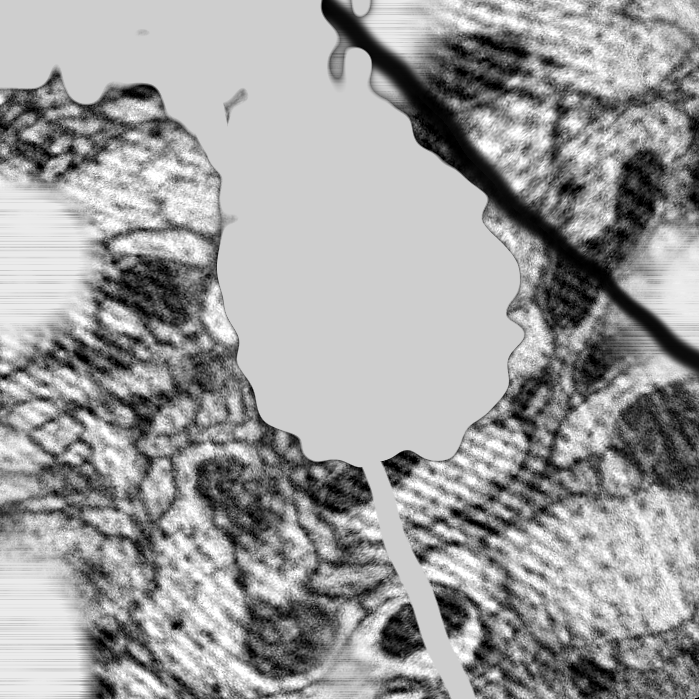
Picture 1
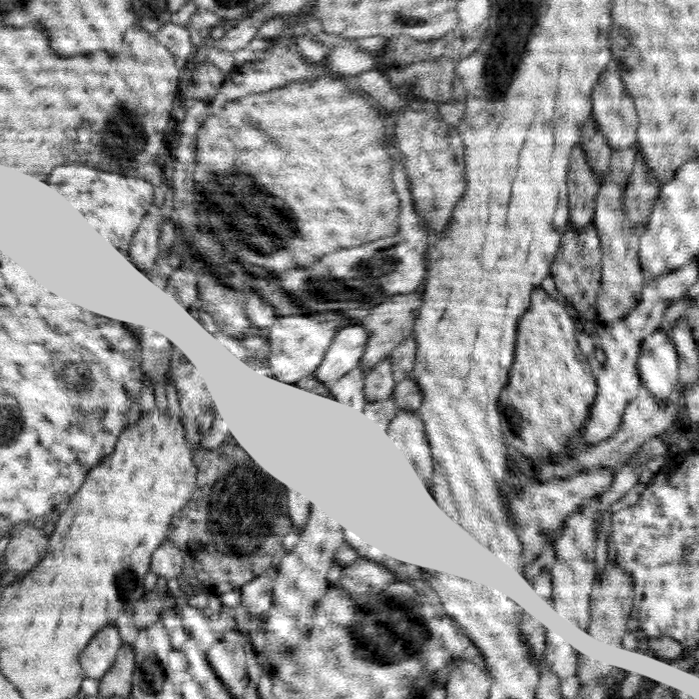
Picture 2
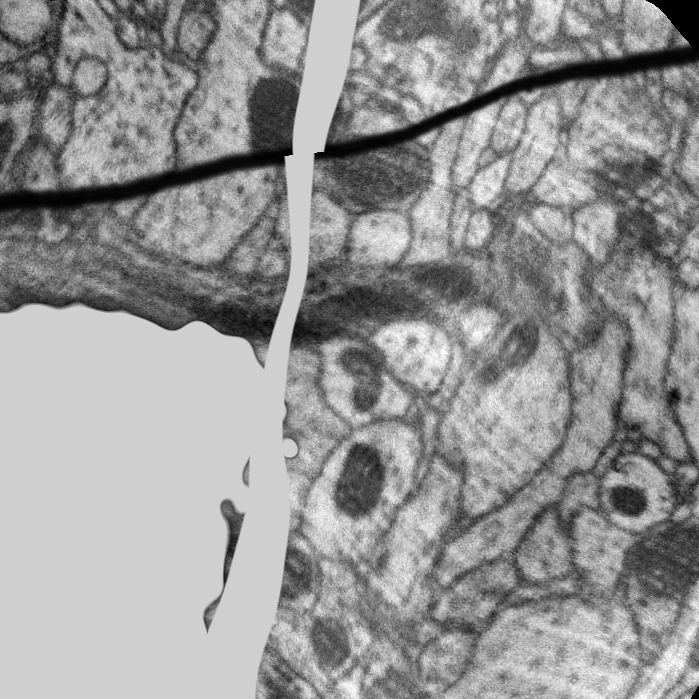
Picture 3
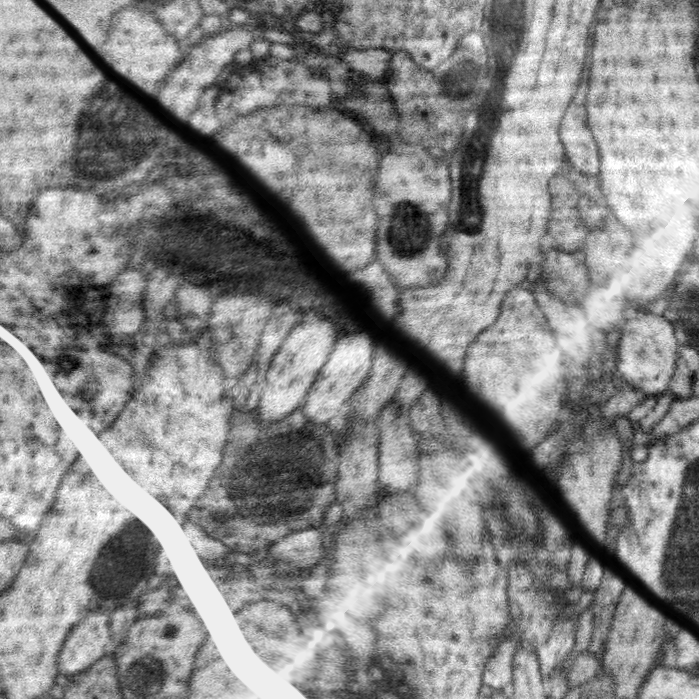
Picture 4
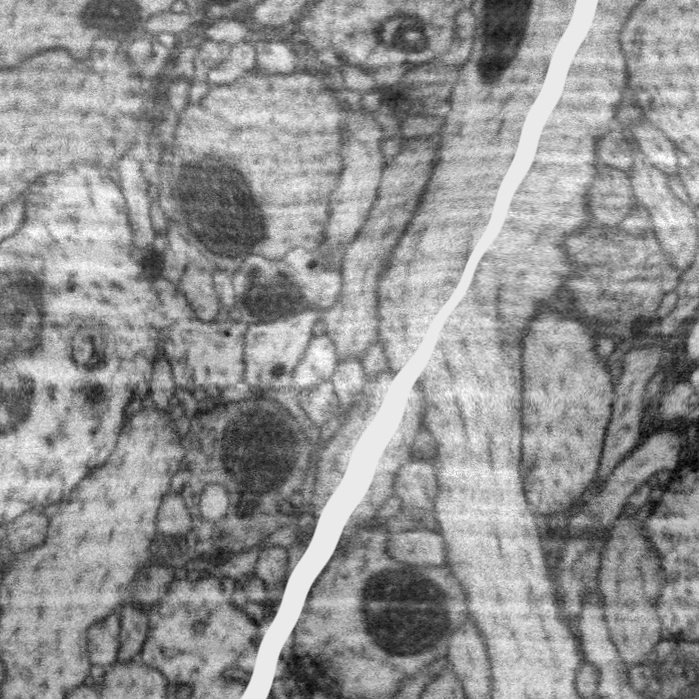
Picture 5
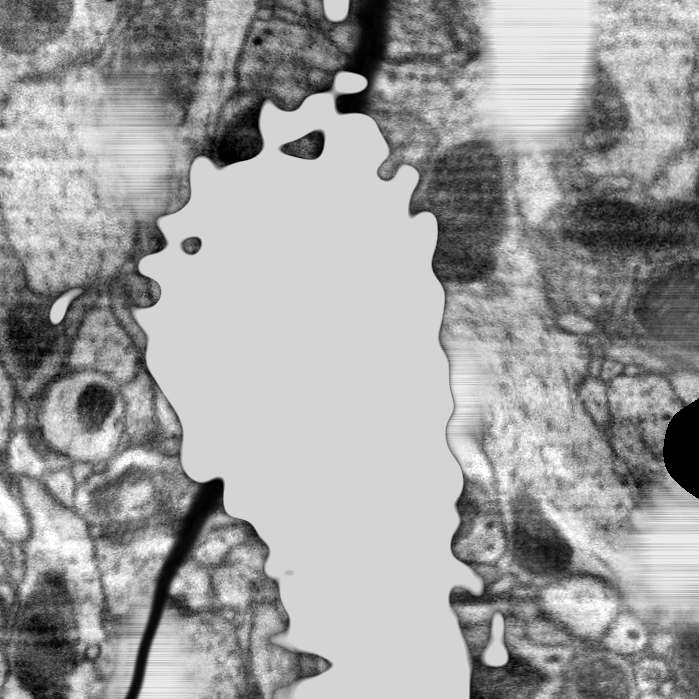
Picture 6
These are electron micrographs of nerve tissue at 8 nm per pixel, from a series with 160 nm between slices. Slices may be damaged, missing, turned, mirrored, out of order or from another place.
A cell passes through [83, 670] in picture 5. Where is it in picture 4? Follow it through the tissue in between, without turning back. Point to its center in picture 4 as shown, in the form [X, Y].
[95, 547]

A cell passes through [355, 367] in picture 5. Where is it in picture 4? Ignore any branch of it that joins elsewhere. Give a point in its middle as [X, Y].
[398, 472]

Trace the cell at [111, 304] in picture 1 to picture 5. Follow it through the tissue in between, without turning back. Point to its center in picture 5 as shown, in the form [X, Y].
[271, 567]

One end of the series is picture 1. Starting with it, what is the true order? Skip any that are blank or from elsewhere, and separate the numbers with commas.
1, 6, 3, 4, 2, 5

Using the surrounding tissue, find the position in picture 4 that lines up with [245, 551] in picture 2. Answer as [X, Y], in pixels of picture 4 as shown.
[285, 505]

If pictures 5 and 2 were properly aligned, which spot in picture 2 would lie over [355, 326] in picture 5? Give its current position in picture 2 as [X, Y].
[404, 304]

